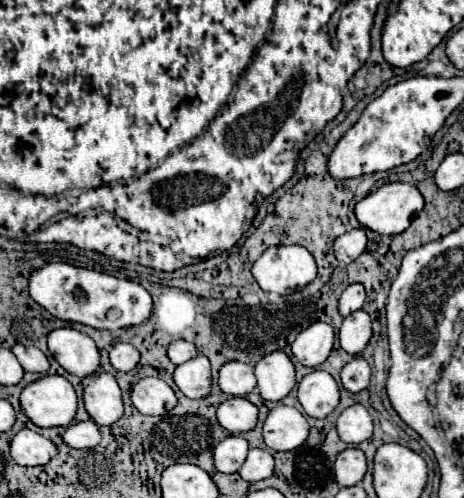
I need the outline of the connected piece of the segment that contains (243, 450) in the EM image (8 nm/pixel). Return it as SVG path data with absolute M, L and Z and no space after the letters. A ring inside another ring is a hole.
M229 435L227 439L223 439L213 451L217 471L237 473L247 459L247 451L249 451L249 443L243 437Z

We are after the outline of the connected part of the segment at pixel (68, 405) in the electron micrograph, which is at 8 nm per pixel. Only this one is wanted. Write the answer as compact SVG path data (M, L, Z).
M47 375L23 389L21 407L37 427L67 427L77 413L77 395L65 377Z

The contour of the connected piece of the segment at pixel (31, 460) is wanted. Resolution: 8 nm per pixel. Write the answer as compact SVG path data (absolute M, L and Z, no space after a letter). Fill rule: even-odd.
M31 429L19 431L11 441L11 457L19 465L47 465L53 455L57 455L57 445Z

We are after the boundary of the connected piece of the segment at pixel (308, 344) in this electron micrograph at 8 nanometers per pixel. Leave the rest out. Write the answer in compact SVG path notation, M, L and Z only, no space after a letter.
M313 323L297 335L291 351L299 363L305 367L321 365L333 349L333 327L327 323Z

